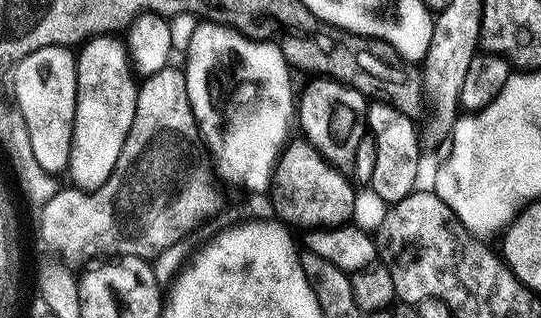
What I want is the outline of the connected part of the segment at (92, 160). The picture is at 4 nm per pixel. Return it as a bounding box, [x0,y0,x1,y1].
[68,36,139,191]

